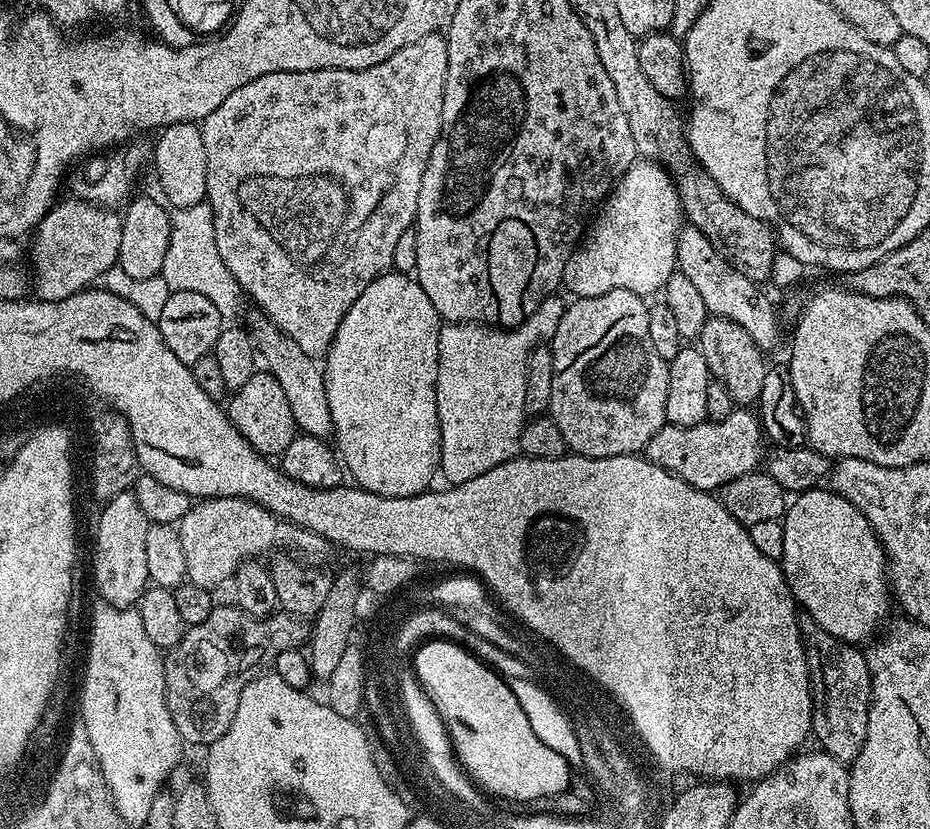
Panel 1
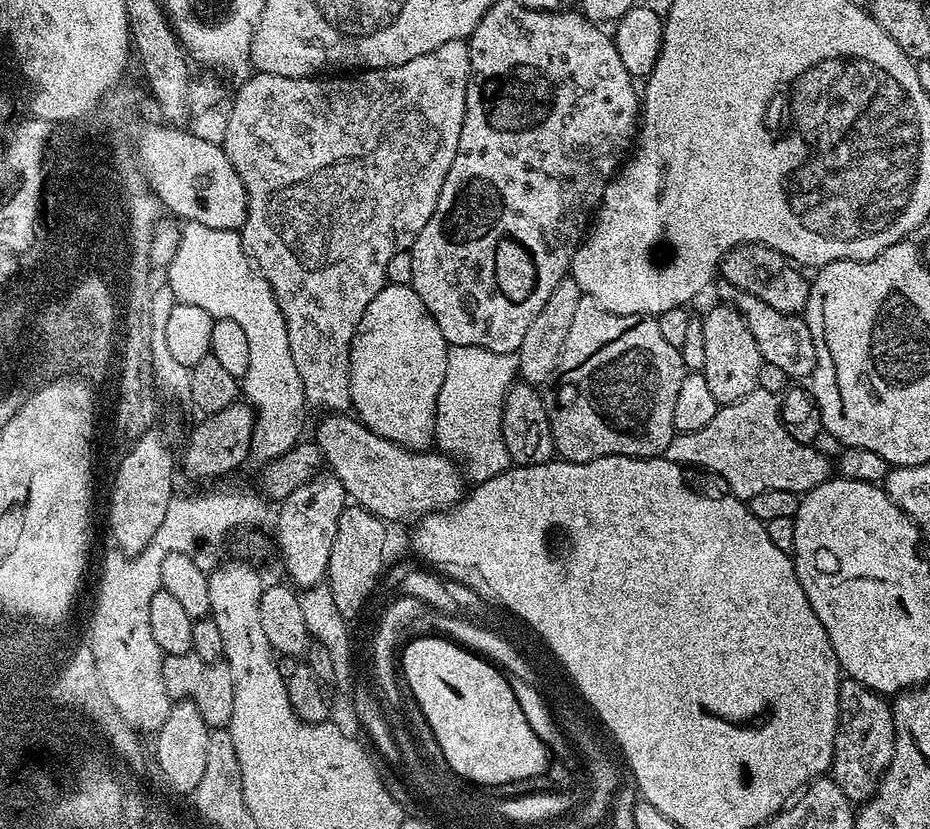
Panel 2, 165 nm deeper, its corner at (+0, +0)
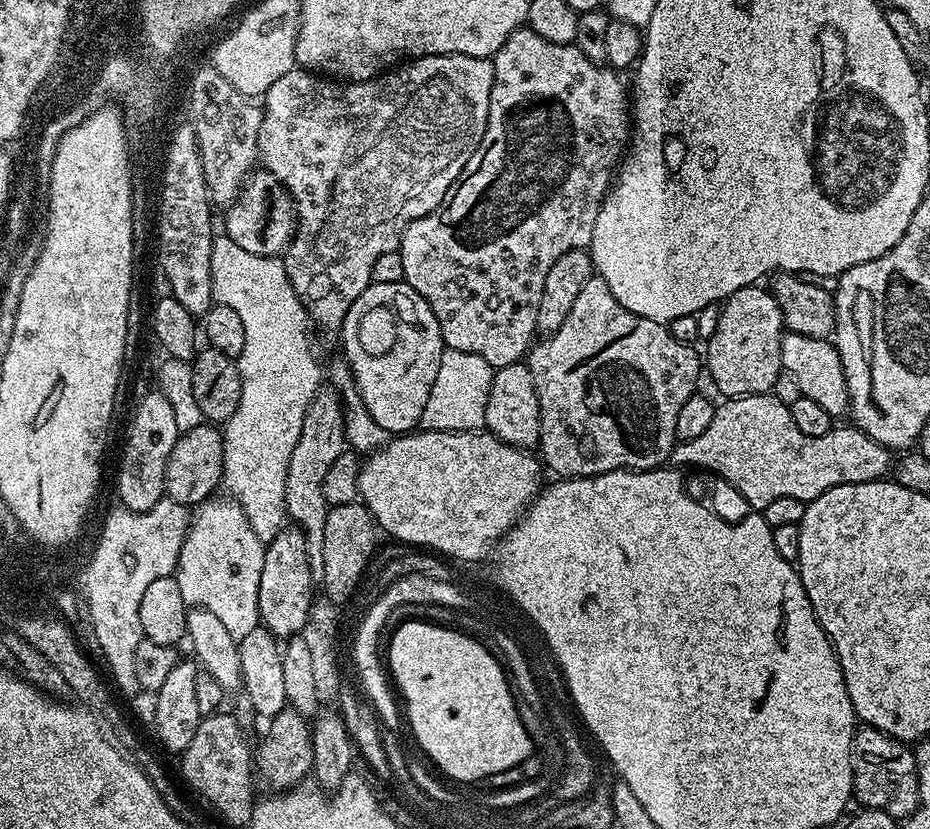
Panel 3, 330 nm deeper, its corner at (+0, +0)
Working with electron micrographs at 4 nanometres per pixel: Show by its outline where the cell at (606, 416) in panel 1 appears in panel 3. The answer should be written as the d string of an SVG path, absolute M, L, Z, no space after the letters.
M595 274L589 278L586 286L582 286L578 298L574 298L574 306L570 306L570 314L566 314L566 322L562 322L562 326L558 326L556 332L545 335L541 340L544 340L541 344L536 342L531 345L526 356L526 363L530 374L534 378L534 390L538 394L538 406L540 407L538 452L546 465L547 471L549 468L550 471L557 472L555 475L560 478L597 476L598 474L619 472L621 470L658 468L671 457L672 449L678 443L676 439L678 410L682 410L686 398L690 398L695 393L695 382L702 367L701 357L700 360L696 357L695 351L697 349L693 345L678 342L678 338L671 336L667 327L661 321L642 318L638 314L626 310L626 306L622 306L622 302L618 302L618 298L614 298L614 294L610 294L610 286L606 286L604 279Z

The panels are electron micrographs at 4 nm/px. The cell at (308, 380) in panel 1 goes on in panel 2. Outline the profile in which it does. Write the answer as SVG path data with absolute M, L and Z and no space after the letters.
M324 414L319 418L321 419L320 425L316 428L314 442L324 456L327 471L336 476L338 482L342 482L344 491L348 493L349 501L372 512L381 520L385 522L391 522L391 520L415 522L422 516L428 516L432 512L459 504L465 495L466 480L453 457L441 454L436 450L412 452L409 448L403 448L400 444L395 444L374 434L352 414Z

